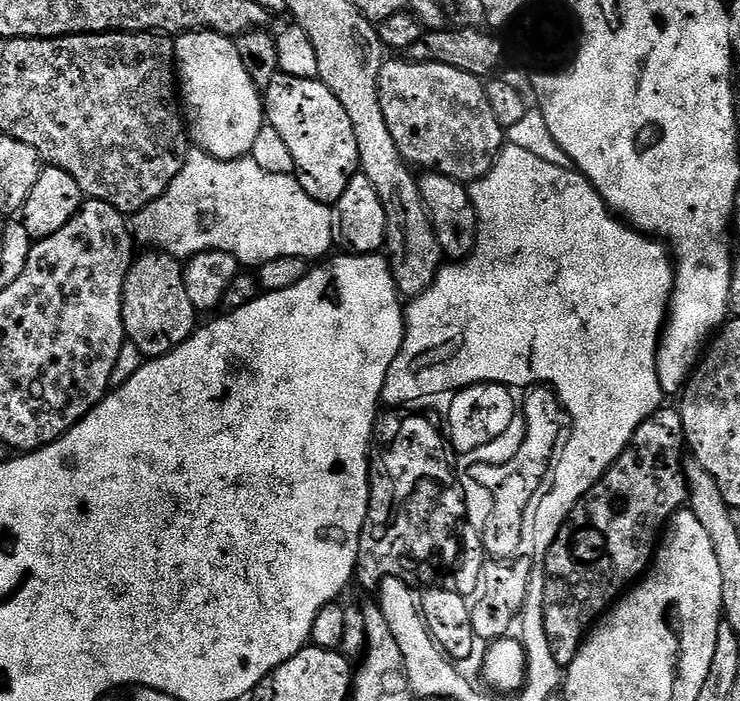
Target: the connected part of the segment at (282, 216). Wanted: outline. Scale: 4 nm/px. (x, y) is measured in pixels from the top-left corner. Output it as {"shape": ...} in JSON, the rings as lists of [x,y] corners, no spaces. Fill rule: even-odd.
{"shape":[[[193,147],[178,178],[159,198],[131,217],[130,231],[149,249],[177,258],[191,258],[199,252],[225,252],[244,266],[291,256],[316,262],[333,251],[334,212],[329,205],[310,198],[295,175],[266,174],[250,158],[216,160]]]}

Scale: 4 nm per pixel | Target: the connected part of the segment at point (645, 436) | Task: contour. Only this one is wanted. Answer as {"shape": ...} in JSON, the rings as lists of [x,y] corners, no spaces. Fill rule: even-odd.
{"shape":[[[662,406],[653,416],[646,418],[626,446],[626,450],[610,466],[603,480],[585,494],[574,506],[553,545],[545,554],[545,606],[544,629],[550,638],[554,662],[566,670],[574,662],[580,645],[596,621],[612,607],[614,601],[631,585],[647,573],[662,536],[662,529],[672,515],[688,503],[688,477],[686,475],[686,439],[684,423],[675,407]]]}

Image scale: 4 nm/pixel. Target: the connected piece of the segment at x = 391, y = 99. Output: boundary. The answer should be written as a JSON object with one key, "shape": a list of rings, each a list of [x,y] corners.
{"shape":[[[401,58],[401,60],[385,59],[382,70],[378,74],[378,98],[382,102],[382,115],[386,117],[386,126],[390,129],[390,135],[394,138],[394,146],[398,146],[398,154],[402,154],[402,158],[409,166],[424,172],[437,172],[451,180],[458,180],[465,186],[471,186],[475,180],[482,179],[493,168],[496,160],[500,157],[501,148],[506,143],[506,129],[498,122],[498,118],[494,118],[494,113],[490,110],[490,102],[486,98],[484,86],[485,81],[481,77],[466,74],[466,70],[454,70],[454,66],[442,66],[434,62],[416,64],[407,58]]]}

